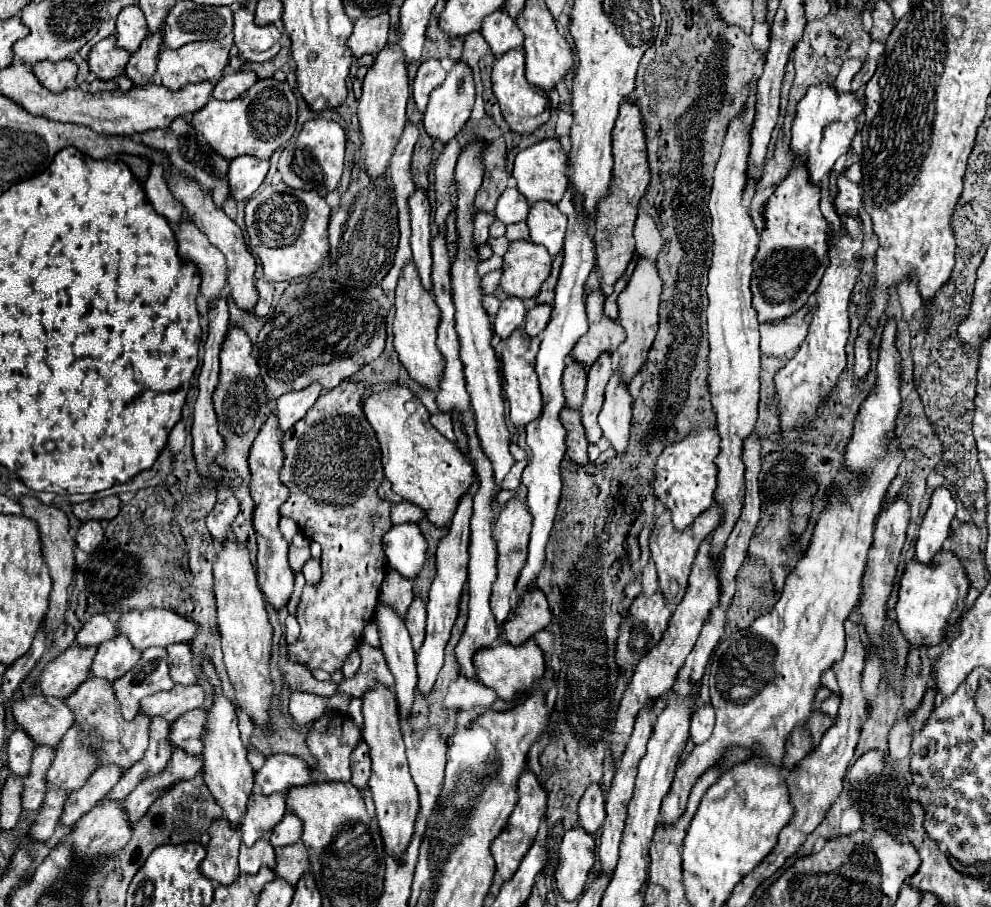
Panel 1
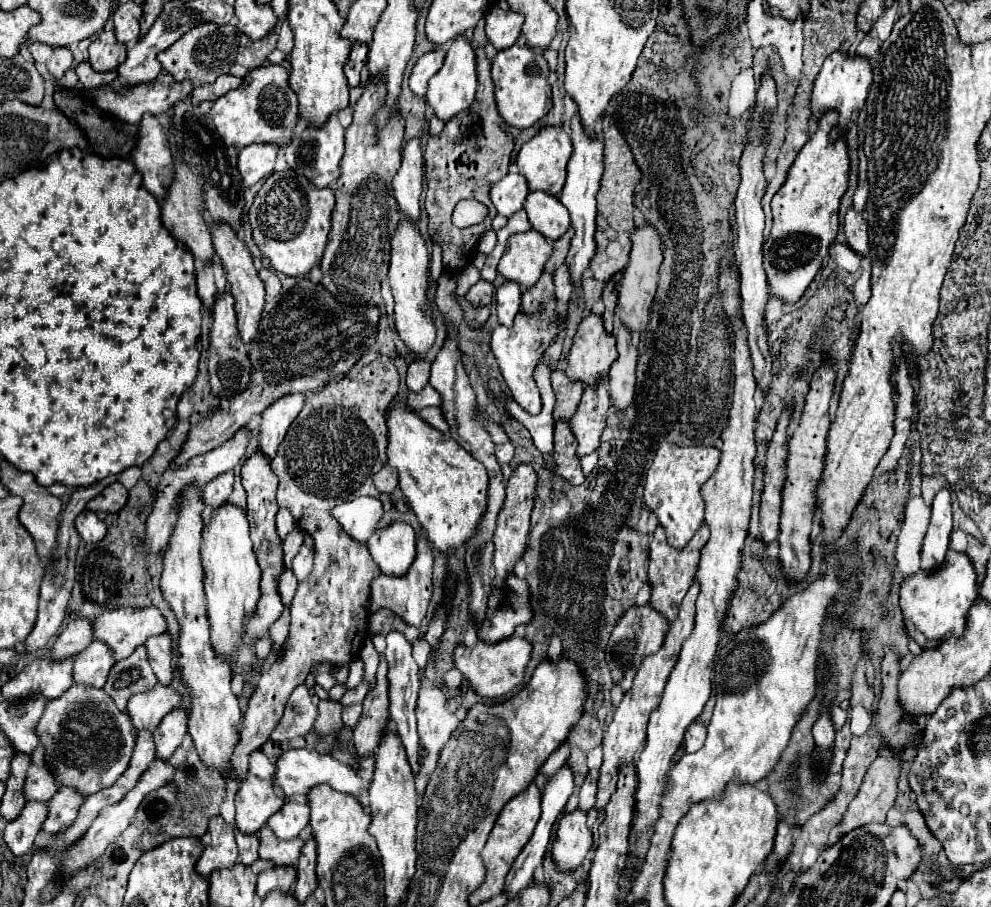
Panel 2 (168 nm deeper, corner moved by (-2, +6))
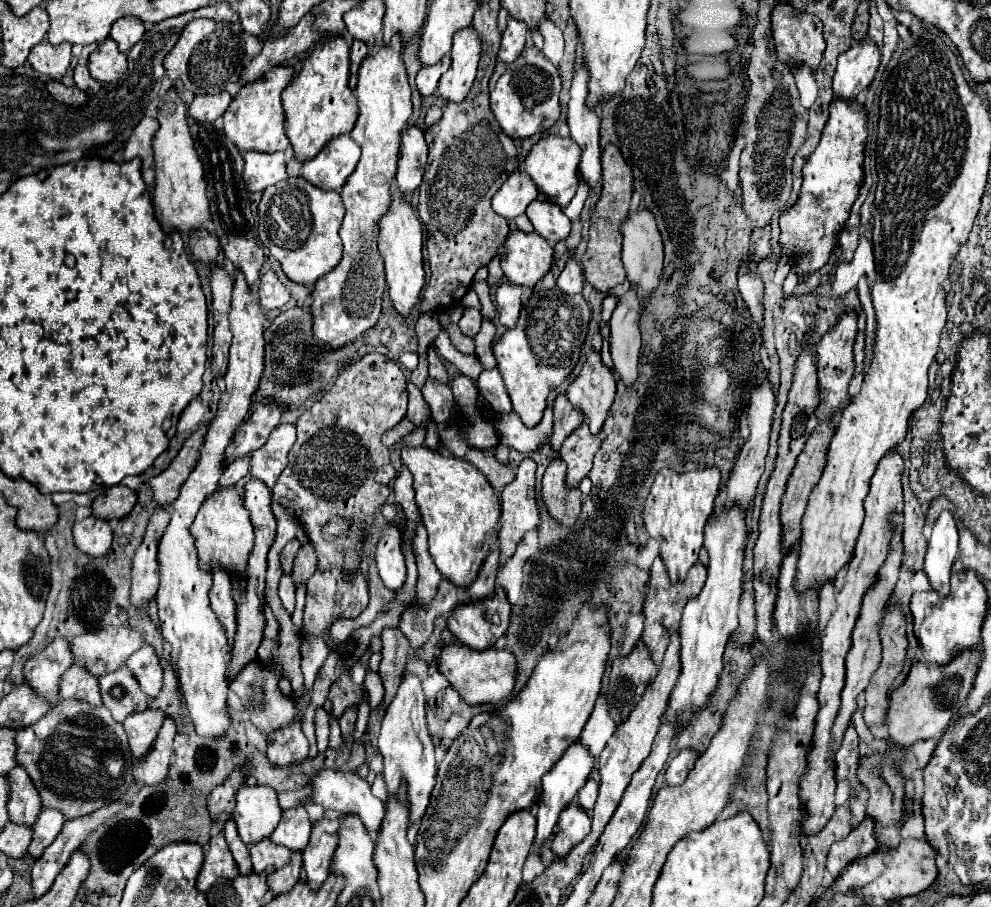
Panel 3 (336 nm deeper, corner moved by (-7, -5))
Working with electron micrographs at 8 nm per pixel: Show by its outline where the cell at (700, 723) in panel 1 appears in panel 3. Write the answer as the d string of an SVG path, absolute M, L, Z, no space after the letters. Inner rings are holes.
M691 748L687 750L681 750L669 764L667 768L667 774L665 774L665 784L683 784L683 780L687 778L687 774L693 770L695 762L697 762L699 754Z

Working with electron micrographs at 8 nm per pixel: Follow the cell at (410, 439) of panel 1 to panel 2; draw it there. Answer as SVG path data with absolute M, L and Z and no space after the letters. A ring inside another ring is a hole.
M394 405L388 411L388 465L392 465L398 471L400 477L400 489L410 503L412 511L416 513L418 521L422 523L424 531L428 533L428 541L442 553L450 549L462 547L470 537L474 537L478 529L478 521L482 519L482 513L486 513L486 497L488 497L488 475L480 461L476 461L468 451L464 451L452 437L442 435L428 423L424 423L418 413L412 411L400 411L398 405Z

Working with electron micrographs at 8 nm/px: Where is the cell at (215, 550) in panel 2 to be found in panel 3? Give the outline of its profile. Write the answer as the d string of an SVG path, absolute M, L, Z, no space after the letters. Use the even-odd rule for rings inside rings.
M249 458L247 460L235 460L231 468L227 468L219 480L219 490L209 496L209 500L201 506L193 526L191 534L195 536L195 546L199 552L199 566L203 572L213 574L215 568L223 568L229 572L229 578L237 582L237 576L245 576L249 554L253 550L253 524L249 520L249 514L243 506L241 496L235 492L235 486L243 476L249 474Z

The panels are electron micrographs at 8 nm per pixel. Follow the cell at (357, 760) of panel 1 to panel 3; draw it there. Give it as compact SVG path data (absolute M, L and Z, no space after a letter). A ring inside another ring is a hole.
M399 628L383 630L381 638L383 638L383 650L381 650L383 660L379 666L379 676L385 686L385 698L377 706L377 710L385 710L391 704L391 700L395 698L395 692L399 688L401 676L405 672L405 662L409 656L407 638L403 636L403 632L399 632Z

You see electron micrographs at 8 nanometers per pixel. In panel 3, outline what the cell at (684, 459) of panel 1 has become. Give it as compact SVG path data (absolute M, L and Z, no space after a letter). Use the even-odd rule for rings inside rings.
M661 468L649 490L643 506L645 528L651 538L661 544L661 558L671 576L671 582L685 580L687 570L695 564L699 550L703 548L703 526L713 512L713 502L719 492L721 474L719 468L705 468L693 472L675 472L671 468Z

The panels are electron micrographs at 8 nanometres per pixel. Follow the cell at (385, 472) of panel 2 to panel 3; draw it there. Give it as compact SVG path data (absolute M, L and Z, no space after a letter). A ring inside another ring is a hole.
M387 464L387 466L383 466L383 468L379 468L379 472L377 472L377 476L375 476L375 480L379 482L379 484L389 484L391 480L395 480L395 476L397 476L397 472L395 472L395 468L391 466L391 464Z

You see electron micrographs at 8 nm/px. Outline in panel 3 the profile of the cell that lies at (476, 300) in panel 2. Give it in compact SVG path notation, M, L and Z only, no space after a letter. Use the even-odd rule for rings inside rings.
M467 308L463 318L459 320L459 328L467 336L475 336L481 330L481 312L475 308Z

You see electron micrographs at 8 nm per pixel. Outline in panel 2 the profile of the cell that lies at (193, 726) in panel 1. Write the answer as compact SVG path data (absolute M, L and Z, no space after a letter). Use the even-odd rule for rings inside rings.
M184 709L170 711L154 731L156 759L168 761L170 755L176 751L176 747L182 743L186 733L188 733L188 713Z

